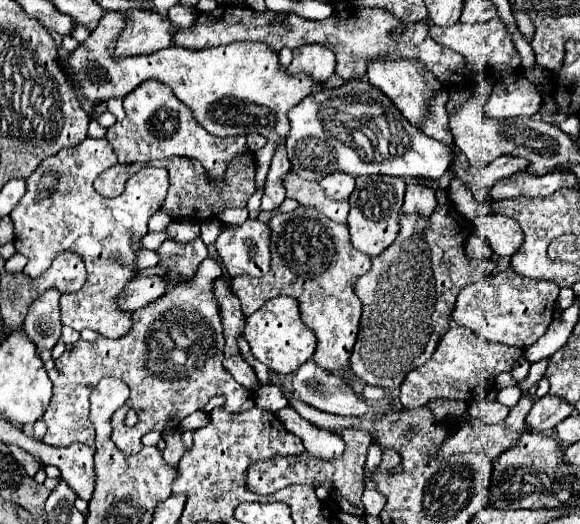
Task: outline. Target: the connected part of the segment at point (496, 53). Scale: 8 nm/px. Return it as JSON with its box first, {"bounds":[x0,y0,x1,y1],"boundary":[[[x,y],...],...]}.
{"bounds":[429,17,521,71],"boundary":[[[495,17],[487,23],[477,23],[477,25],[467,25],[467,23],[455,23],[451,27],[437,27],[429,23],[431,37],[435,41],[441,41],[445,47],[461,53],[467,59],[467,65],[477,71],[493,69],[493,71],[509,71],[509,69],[519,69],[521,65],[521,55],[515,49],[515,43],[511,41],[511,33],[507,33],[507,25],[503,25],[501,17]]]}

